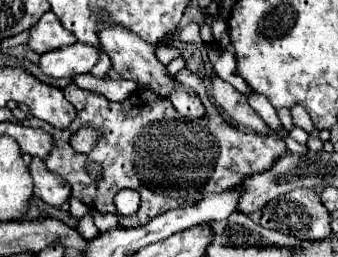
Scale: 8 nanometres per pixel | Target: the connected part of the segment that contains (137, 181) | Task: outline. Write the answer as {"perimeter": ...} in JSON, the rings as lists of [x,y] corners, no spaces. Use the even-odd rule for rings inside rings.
{"perimeter":[[[182,69],[182,71],[178,71],[176,81],[180,85],[188,85],[190,89],[196,91],[196,95],[202,99],[204,109],[206,109],[204,117],[196,117],[196,119],[180,117],[176,113],[176,109],[172,109],[172,105],[168,105],[168,101],[160,101],[160,97],[152,97],[152,89],[138,89],[126,101],[110,103],[104,97],[98,97],[94,93],[86,93],[86,91],[78,89],[74,83],[70,83],[64,89],[64,95],[76,107],[78,115],[76,115],[76,121],[72,121],[72,125],[68,125],[68,129],[56,129],[56,127],[44,125],[44,131],[48,131],[54,137],[54,151],[46,159],[46,167],[52,173],[64,177],[64,181],[68,181],[72,185],[72,197],[80,199],[92,211],[118,213],[116,205],[114,205],[114,195],[122,189],[138,191],[140,193],[140,209],[134,215],[128,215],[128,217],[118,215],[118,223],[122,227],[140,227],[140,225],[146,225],[156,215],[166,213],[168,209],[176,209],[180,205],[192,205],[192,203],[204,199],[208,193],[224,193],[224,189],[236,187],[242,181],[242,177],[246,177],[250,173],[262,173],[262,171],[270,169],[272,163],[278,157],[284,155],[286,145],[280,137],[276,137],[276,135],[262,137],[262,135],[256,135],[256,133],[242,133],[236,127],[232,127],[230,123],[226,123],[224,117],[218,113],[218,109],[210,103],[208,95],[206,95],[206,87],[204,87],[204,83],[198,75],[194,75],[188,69]],[[82,123],[92,123],[94,127],[98,127],[102,131],[102,139],[98,141],[98,145],[88,155],[78,155],[68,145],[70,135]],[[90,161],[98,163],[102,167],[98,179],[92,179],[92,175],[86,169],[86,163],[90,163]]]}

